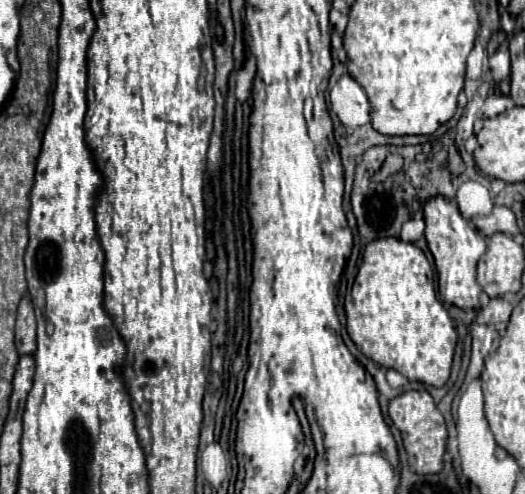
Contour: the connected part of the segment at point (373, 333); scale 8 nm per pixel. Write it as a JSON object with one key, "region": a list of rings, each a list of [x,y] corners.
{"region":[[[395,237],[371,241],[363,251],[363,263],[355,277],[351,297],[353,307],[347,311],[347,333],[365,357],[383,367],[399,371],[409,381],[421,381],[433,387],[443,387],[447,383],[457,343],[457,331],[447,309],[435,295],[433,269],[425,253],[417,245],[405,243]]]}

